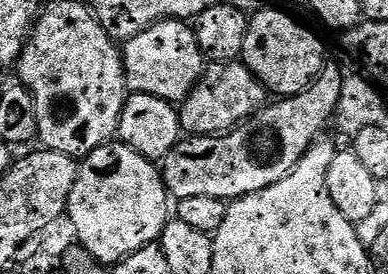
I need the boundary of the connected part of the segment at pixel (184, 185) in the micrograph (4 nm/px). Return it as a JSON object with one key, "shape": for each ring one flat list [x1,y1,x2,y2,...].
{"shape":[[331,64,324,65,320,70,318,78,307,87,301,94,292,94,284,97,282,100,275,100,275,103,264,105,254,116,247,119,238,128,222,135,222,136,195,136,190,140,180,141,179,145,174,146,166,156,161,159,161,173,163,175,163,184,167,187,167,193,172,199,189,198,193,196,213,196,214,198,222,198,224,200,234,200,244,198,253,192,261,192,265,188,269,188,273,184,277,184,283,177,289,176,298,166,298,162,305,156,307,150,310,149,318,140,322,139,328,133,329,127,332,125,333,119,336,117,338,102,341,100,342,86,345,79,344,72,338,70]]}

